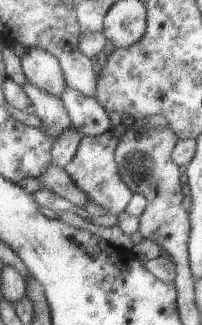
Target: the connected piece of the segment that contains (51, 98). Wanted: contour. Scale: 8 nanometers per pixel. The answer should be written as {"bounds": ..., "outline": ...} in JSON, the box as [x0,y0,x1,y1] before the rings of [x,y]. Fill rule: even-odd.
{"bounds":[24,81,74,138],"outline":[[[30,81],[24,88],[32,97],[36,113],[46,124],[46,128],[42,128],[46,134],[50,134],[52,138],[58,138],[64,131],[74,125],[68,106],[66,106],[62,98],[58,98],[58,96],[34,86]]]}

